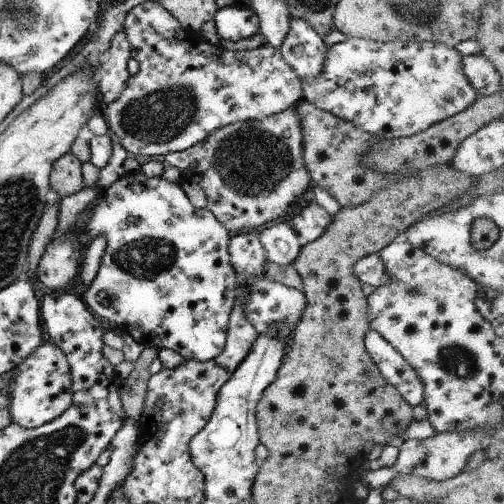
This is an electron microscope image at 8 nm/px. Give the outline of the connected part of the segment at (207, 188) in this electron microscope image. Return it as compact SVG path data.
M294 106L287 108L284 112L275 114L274 116L269 116L268 118L259 121L238 121L234 124L229 124L224 128L218 129L216 132L213 132L210 136L207 136L205 140L195 144L189 149L168 153L165 157L163 157L162 161L166 165L177 168L177 171L181 172L183 175L182 181L186 181L187 183L193 185L198 185L199 188L201 188L201 191L206 197L206 210L209 210L209 212L213 214L213 217L217 220L217 223L221 224L221 227L224 227L227 233L239 232L239 230L247 230L247 228L257 231L262 226L265 226L270 222L281 220L284 215L287 215L286 211L290 208L290 206L295 203L295 200L297 199L296 196L304 194L311 185L308 173L304 168L304 163L302 162L300 119L297 117Z

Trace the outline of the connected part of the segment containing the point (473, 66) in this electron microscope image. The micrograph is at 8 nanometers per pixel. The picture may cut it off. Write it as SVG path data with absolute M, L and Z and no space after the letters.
M479 53L462 57L462 72L478 96L499 92L500 77L493 66Z

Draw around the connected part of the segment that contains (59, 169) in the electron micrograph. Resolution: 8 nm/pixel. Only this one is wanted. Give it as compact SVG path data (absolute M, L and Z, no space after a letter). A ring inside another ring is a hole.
M70 152L63 154L52 168L48 177L50 189L61 198L74 194L84 188L80 174L81 162Z

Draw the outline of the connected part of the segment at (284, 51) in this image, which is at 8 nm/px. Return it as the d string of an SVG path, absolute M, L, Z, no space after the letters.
M302 19L290 20L289 31L278 52L301 81L313 79L322 72L326 47Z

